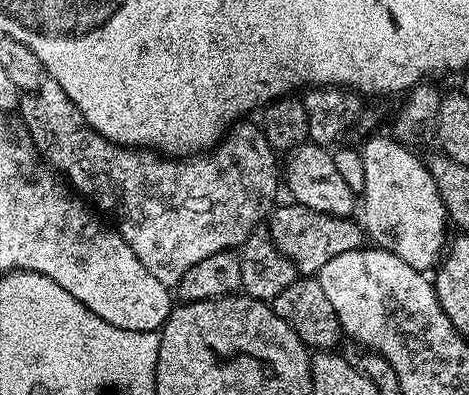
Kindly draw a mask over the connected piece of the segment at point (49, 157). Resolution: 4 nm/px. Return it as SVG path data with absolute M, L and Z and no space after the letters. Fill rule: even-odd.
M52 80L42 82L38 90L22 97L20 114L20 121L38 154L82 199L92 203L112 223L131 252L139 256L139 264L143 264L143 268L147 268L147 272L151 272L151 276L155 276L155 280L164 286L175 288L179 280L183 280L183 272L199 264L199 260L207 260L207 256L215 256L215 252L241 247L246 238L260 227L257 225L260 222L262 225L263 219L278 201L278 155L271 148L260 125L253 123L252 126L249 120L236 123L212 150L184 160L174 160L144 148L117 146L99 136L90 128L87 120L83 120L79 108L75 108L67 92L63 92L63 88Z

